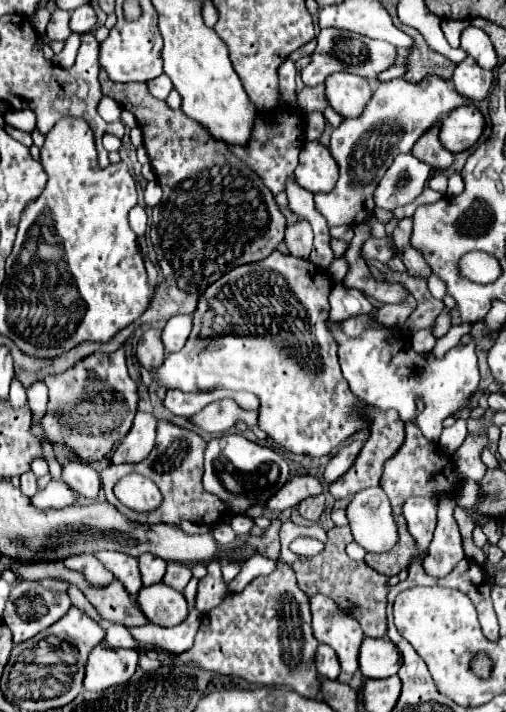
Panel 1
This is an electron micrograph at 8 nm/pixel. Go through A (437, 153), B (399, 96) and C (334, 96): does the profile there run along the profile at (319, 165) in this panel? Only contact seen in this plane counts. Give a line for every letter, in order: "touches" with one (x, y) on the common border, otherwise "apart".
A: apart
B: touches (338, 170)
C: apart

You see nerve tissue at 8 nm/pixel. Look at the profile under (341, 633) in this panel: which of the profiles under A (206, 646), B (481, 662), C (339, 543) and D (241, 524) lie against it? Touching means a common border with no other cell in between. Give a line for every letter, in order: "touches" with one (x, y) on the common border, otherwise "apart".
A: touches (310, 621)
B: apart
C: touches (342, 607)
D: apart

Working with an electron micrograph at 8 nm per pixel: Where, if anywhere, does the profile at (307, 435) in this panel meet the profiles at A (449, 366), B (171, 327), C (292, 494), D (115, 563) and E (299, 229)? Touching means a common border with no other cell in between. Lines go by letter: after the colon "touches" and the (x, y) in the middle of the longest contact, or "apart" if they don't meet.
A: touches (340, 365)
B: touches (187, 338)
C: apart
D: apart
E: touches (297, 256)

